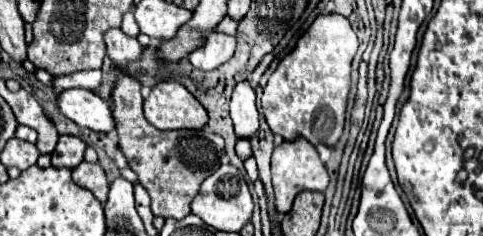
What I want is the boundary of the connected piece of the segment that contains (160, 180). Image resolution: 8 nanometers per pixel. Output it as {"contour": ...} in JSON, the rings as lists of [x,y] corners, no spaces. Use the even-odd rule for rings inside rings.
{"contour":[[[120,75],[112,99],[114,99],[114,117],[118,121],[116,131],[120,139],[120,151],[128,159],[130,169],[138,175],[142,187],[152,197],[152,213],[164,219],[182,219],[190,213],[190,203],[196,197],[200,183],[220,167],[220,139],[218,155],[216,143],[206,139],[202,131],[160,131],[152,127],[142,113],[142,85],[130,77]]]}

